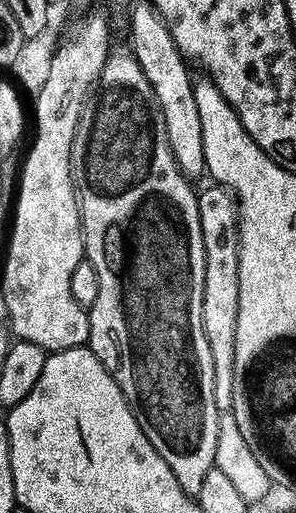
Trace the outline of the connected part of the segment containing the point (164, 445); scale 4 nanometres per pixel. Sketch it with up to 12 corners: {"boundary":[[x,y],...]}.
{"boundary":[[111,52],[72,139],[88,347],[197,495],[220,408],[198,193]]}

